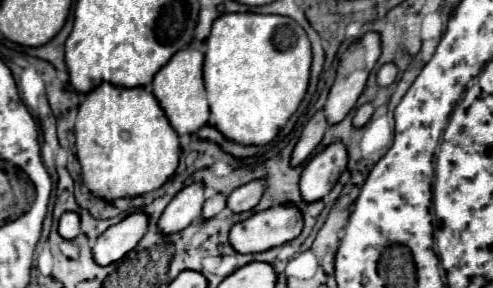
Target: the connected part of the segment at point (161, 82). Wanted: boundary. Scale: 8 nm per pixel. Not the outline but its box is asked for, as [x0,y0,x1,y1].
[152,48,210,136]

